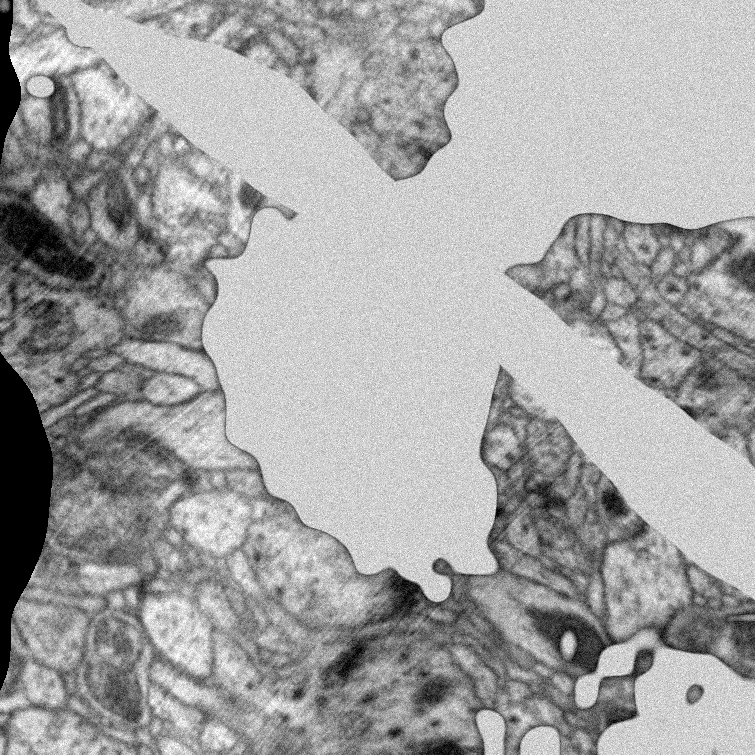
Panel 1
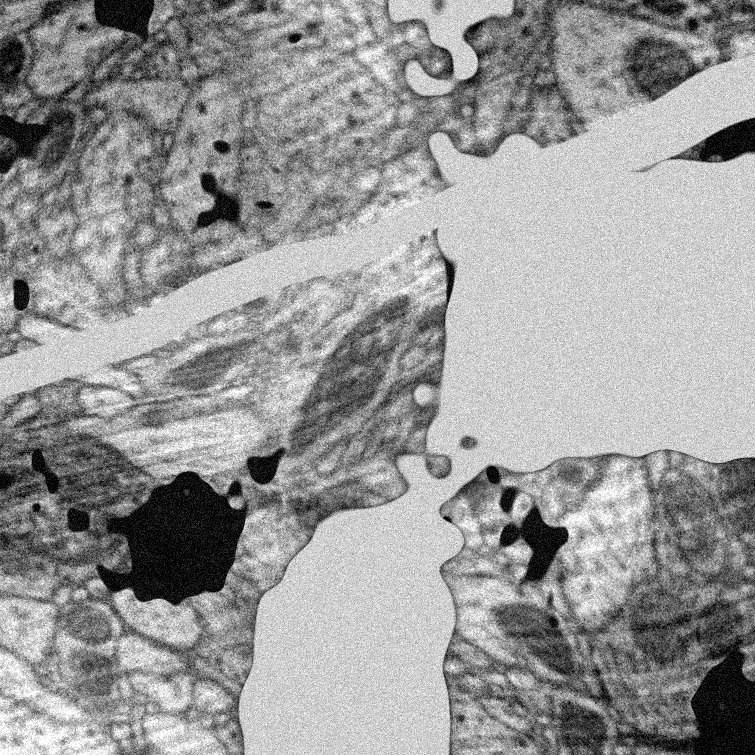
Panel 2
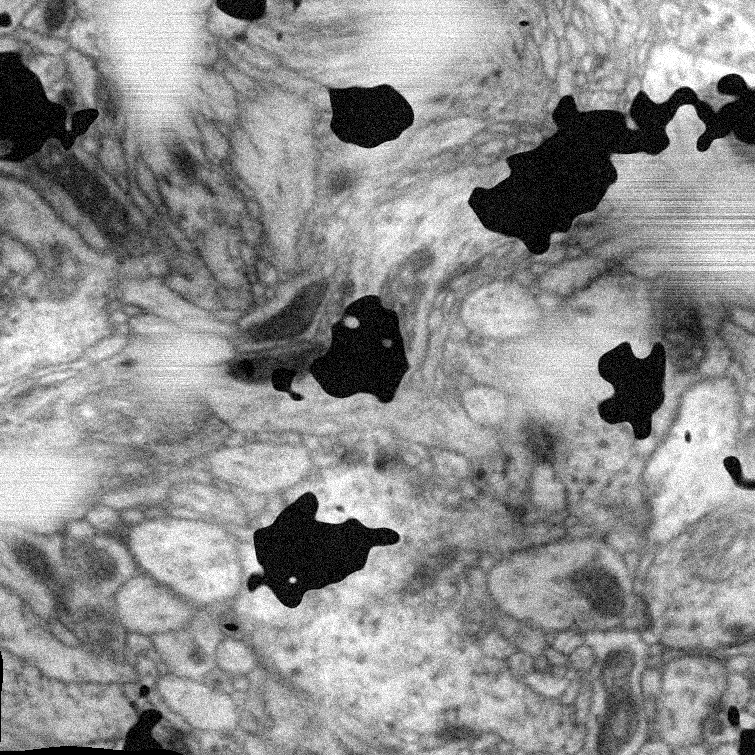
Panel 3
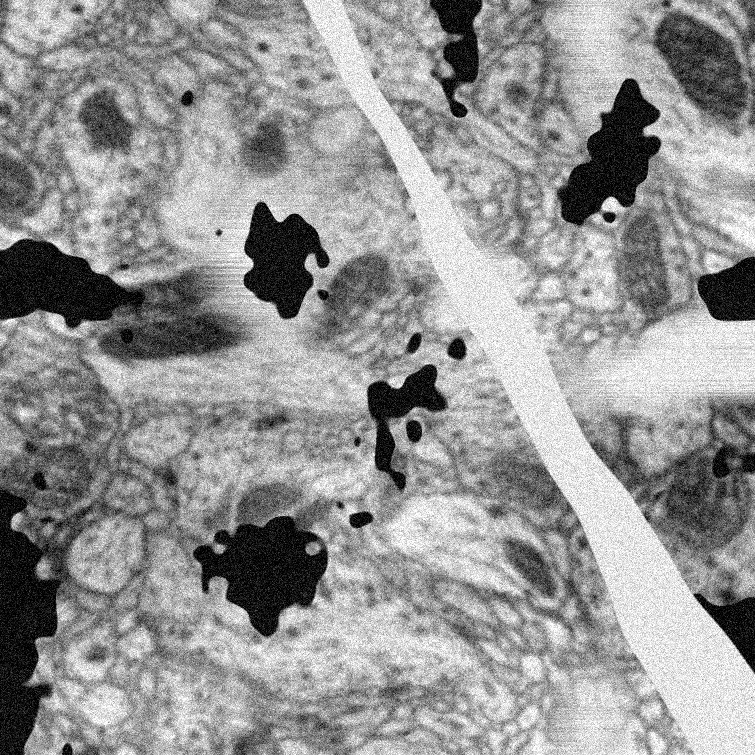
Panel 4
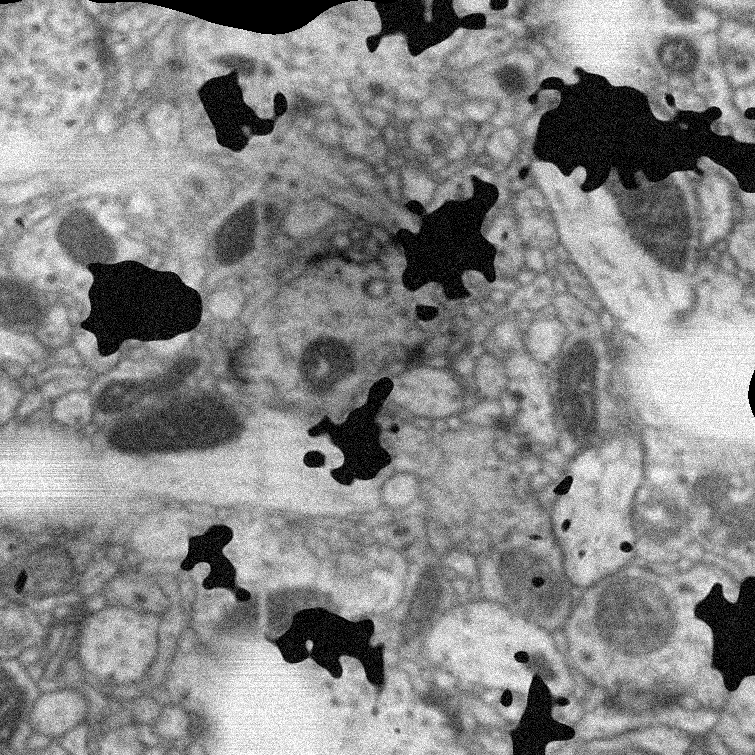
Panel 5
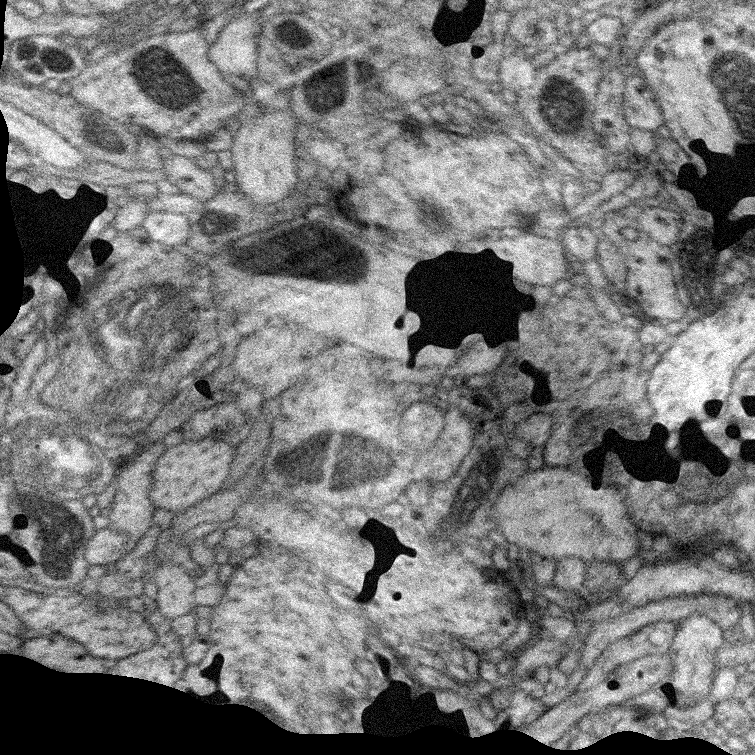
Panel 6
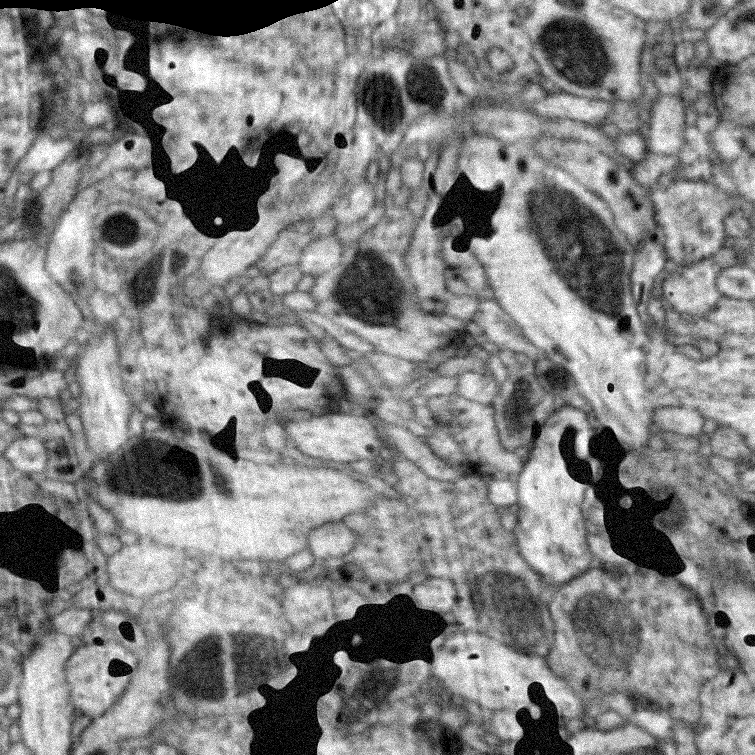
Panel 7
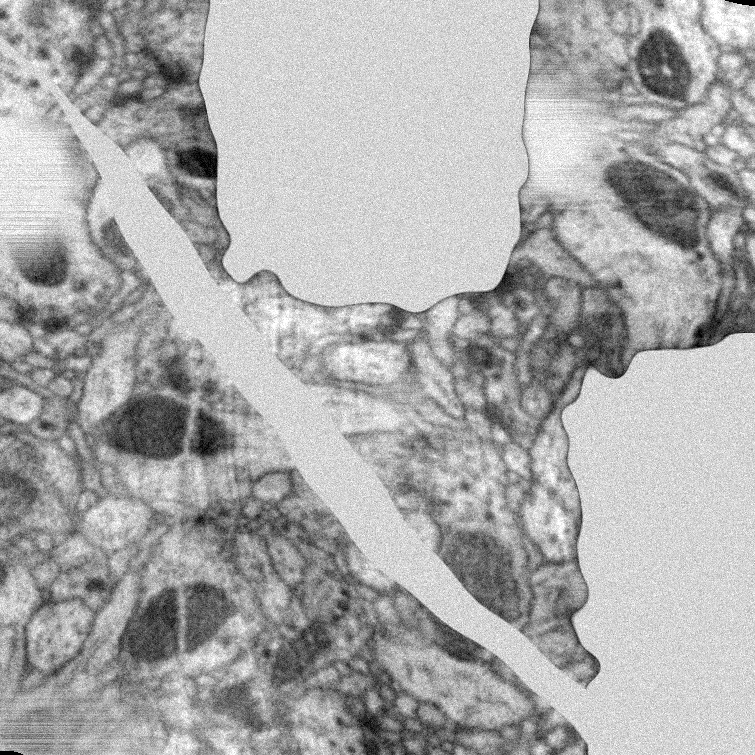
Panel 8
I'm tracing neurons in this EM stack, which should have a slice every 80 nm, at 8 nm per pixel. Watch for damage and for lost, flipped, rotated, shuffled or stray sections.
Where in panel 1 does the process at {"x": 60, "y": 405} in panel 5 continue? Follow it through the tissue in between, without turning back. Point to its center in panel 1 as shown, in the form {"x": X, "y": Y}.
{"x": 163, "y": 390}

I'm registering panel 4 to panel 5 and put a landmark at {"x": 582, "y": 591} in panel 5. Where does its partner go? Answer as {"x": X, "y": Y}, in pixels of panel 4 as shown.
{"x": 653, "y": 468}

